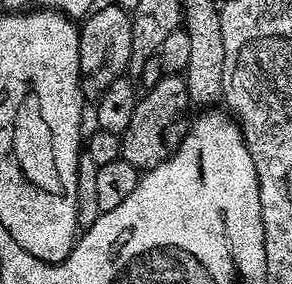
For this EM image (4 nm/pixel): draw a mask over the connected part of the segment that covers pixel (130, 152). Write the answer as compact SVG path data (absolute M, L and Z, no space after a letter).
M181 74L166 75L151 89L147 95L139 98L136 109L132 109L132 121L128 121L128 129L120 132L122 140L121 158L127 159L139 169L149 169L156 163L167 159L172 150L170 138L177 136L178 118L182 110L188 107L186 82Z

